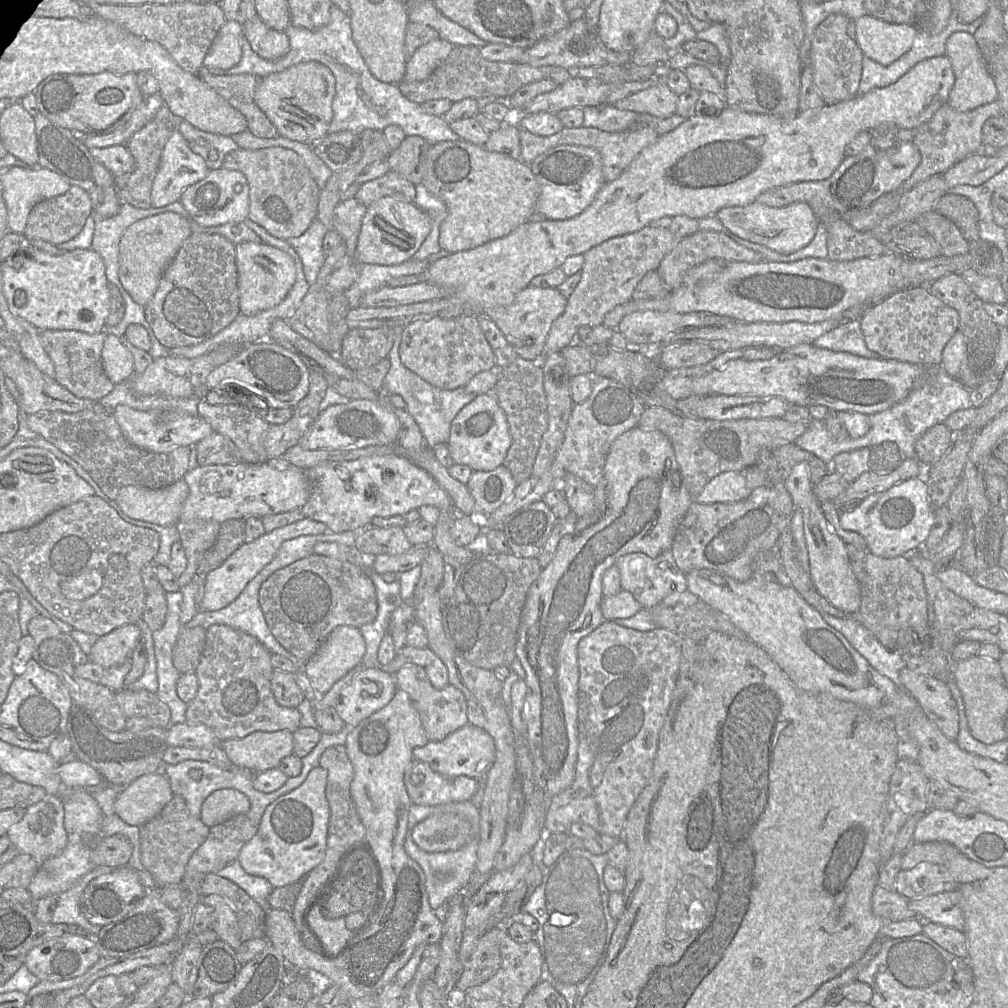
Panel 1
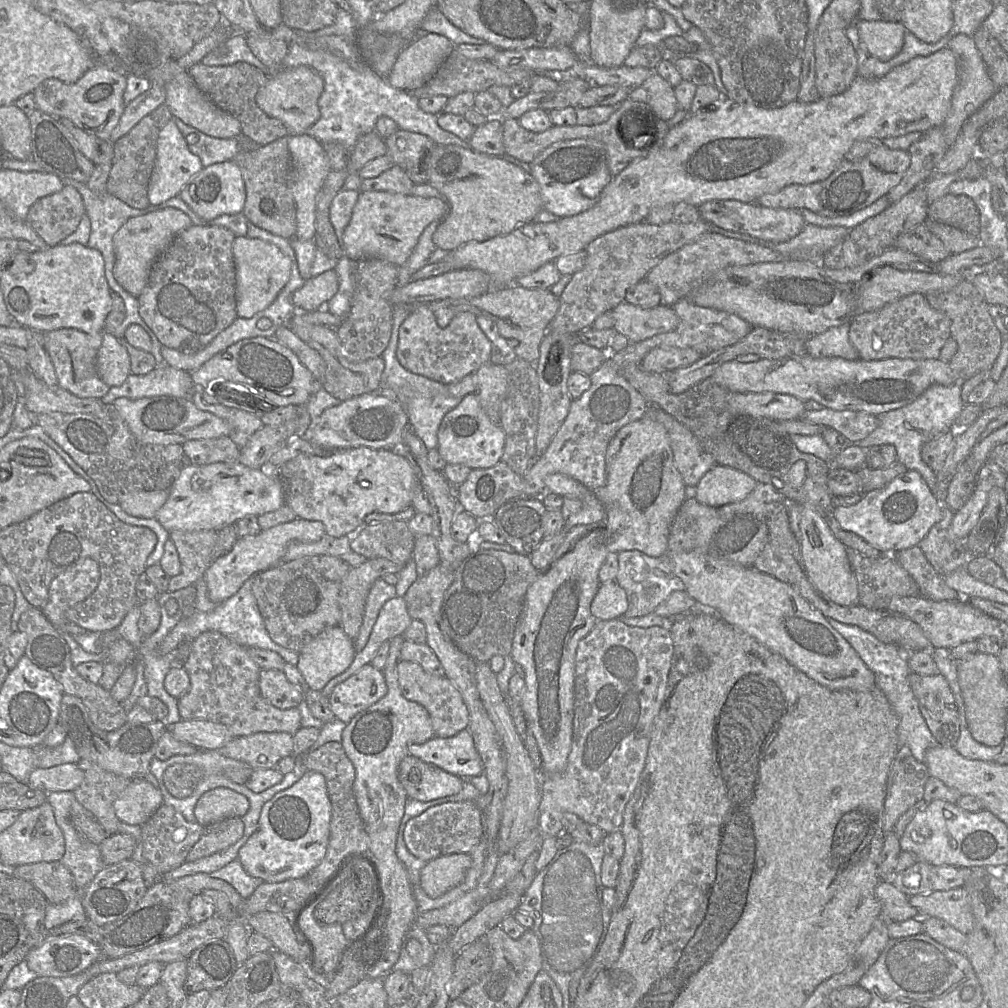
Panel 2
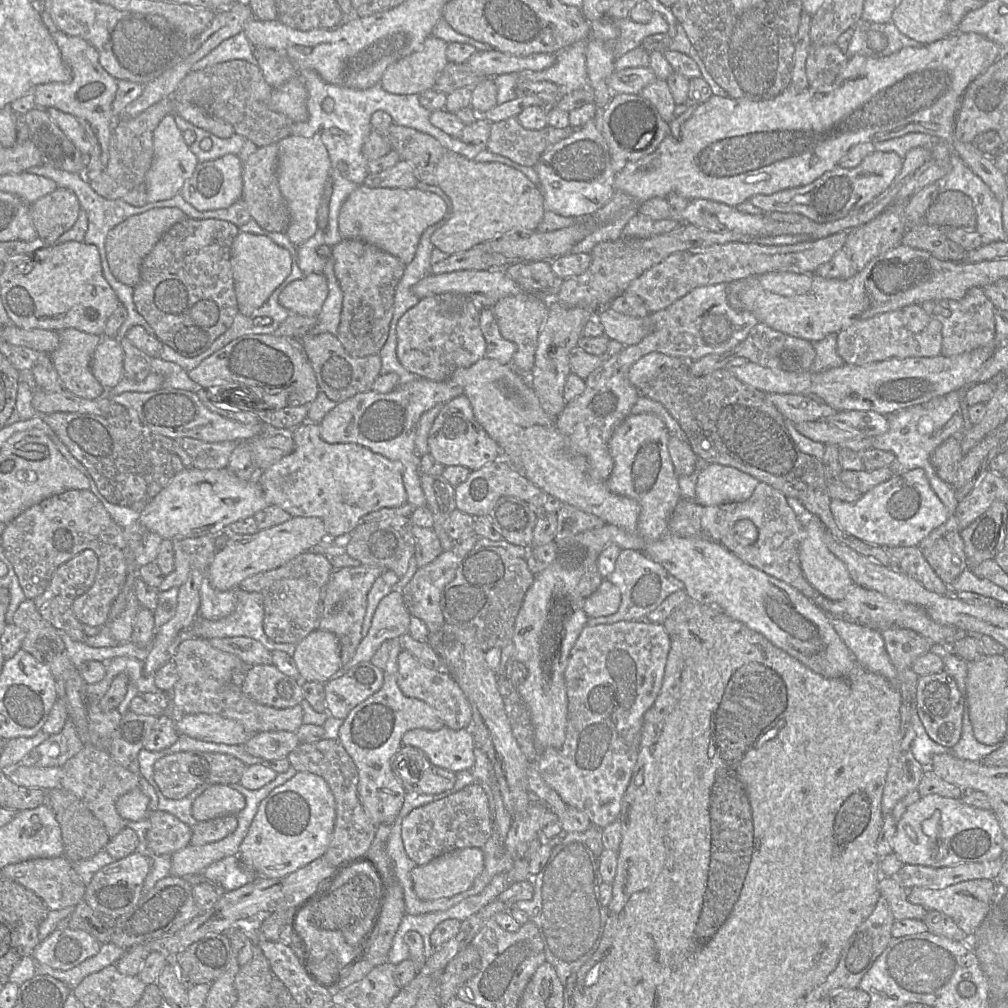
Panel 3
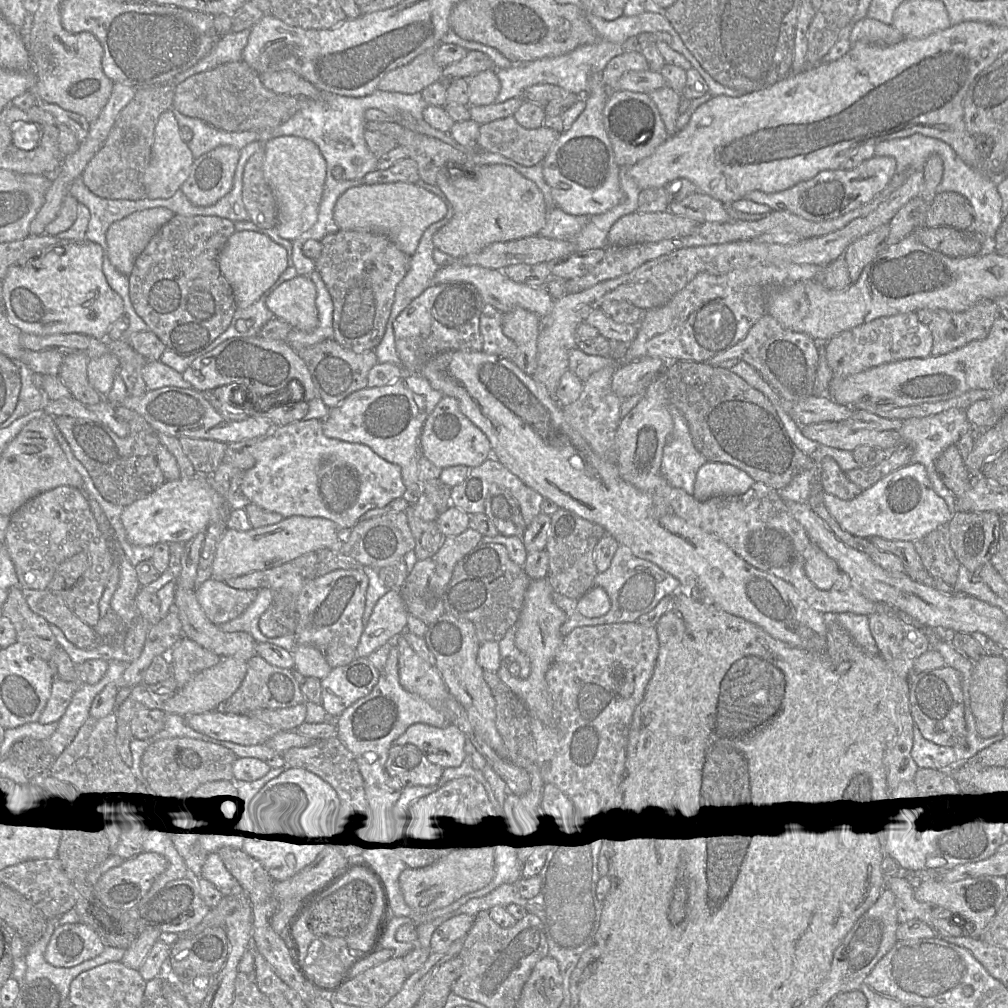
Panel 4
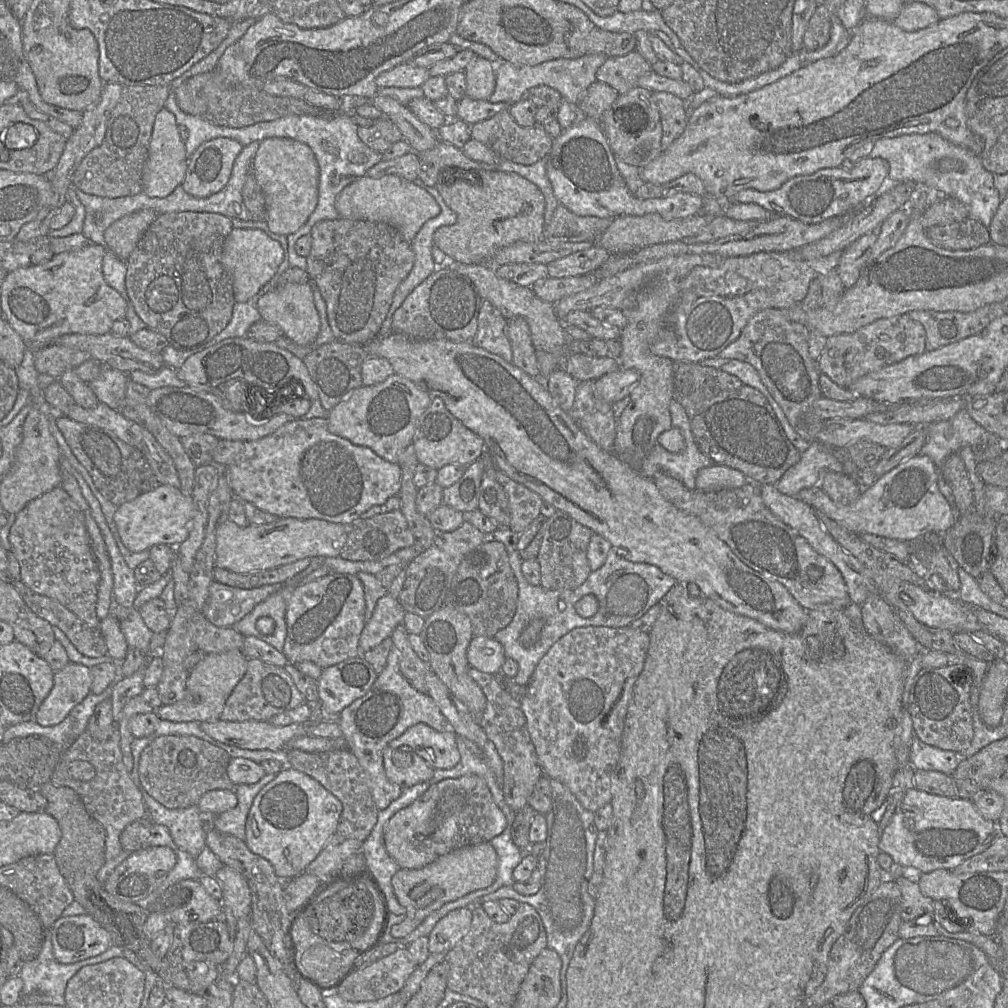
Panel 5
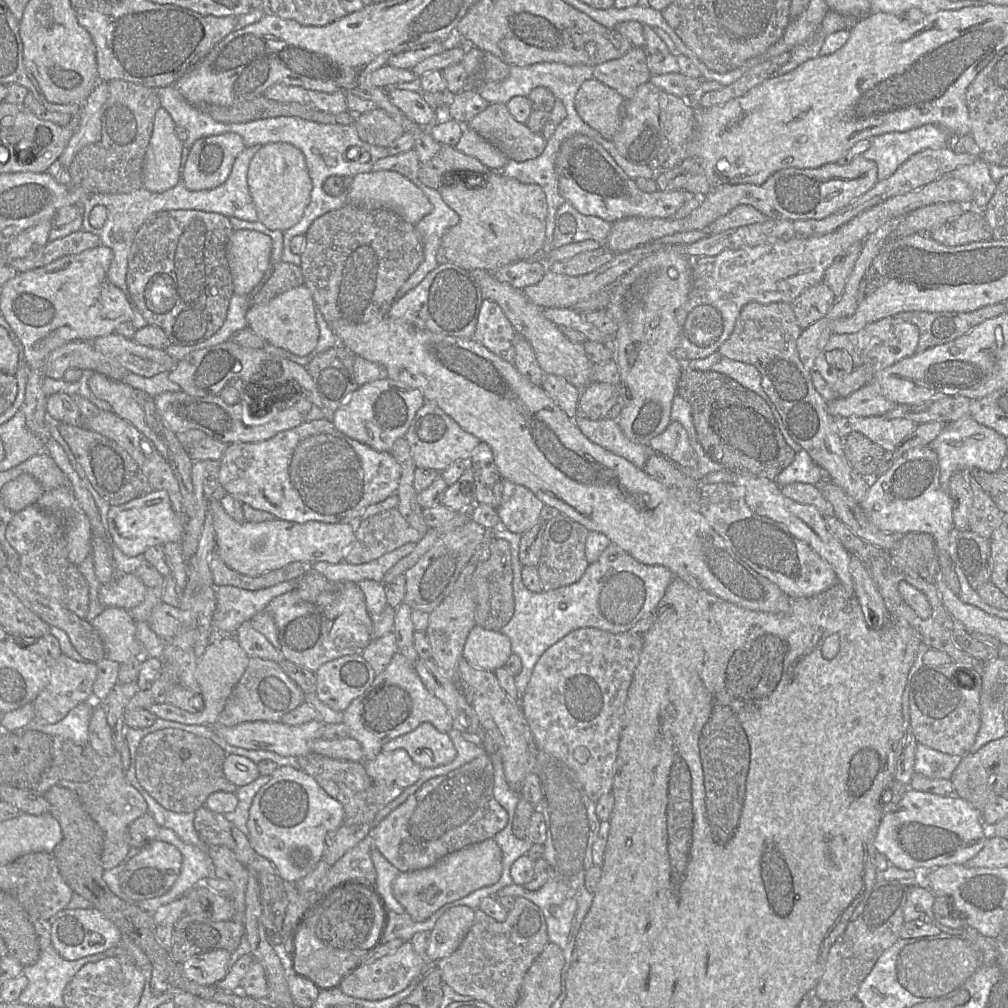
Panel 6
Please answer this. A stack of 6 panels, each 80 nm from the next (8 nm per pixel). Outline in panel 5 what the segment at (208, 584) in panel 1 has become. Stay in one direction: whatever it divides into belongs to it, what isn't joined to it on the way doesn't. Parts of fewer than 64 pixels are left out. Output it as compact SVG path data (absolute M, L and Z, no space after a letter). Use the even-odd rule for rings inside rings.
M279 518L269 524L240 527L227 519L217 529L215 566L235 573L253 573L304 558L338 557L346 543L348 527L326 520L297 518Z

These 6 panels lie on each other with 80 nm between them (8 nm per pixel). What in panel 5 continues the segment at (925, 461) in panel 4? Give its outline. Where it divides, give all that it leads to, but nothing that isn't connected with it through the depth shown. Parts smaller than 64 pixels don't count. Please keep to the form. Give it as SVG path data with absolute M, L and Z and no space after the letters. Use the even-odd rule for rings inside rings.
M966 409L960 410L948 420L933 422L925 427L927 438L920 450L920 454L930 457L934 462L937 470L937 485L939 491L953 507L953 495L951 489L942 475L942 468L947 457L953 453L957 453L964 446L970 446L977 458L977 462L991 460L998 457L1003 452L1006 444L974 421Z

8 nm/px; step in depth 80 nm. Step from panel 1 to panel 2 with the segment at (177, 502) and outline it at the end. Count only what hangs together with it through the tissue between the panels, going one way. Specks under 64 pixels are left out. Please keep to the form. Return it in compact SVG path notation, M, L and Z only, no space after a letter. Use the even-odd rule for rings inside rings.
M141 490L123 496L120 506L129 515L151 519L155 518L168 497L169 490Z

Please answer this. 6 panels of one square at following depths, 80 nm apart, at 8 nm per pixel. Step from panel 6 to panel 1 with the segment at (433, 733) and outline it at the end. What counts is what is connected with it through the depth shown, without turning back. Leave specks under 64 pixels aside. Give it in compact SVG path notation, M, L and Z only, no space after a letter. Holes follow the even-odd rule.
M467 723L439 741L429 741L412 751L414 760L426 762L434 771L449 777L467 776L484 781L495 760L495 745L492 737L483 729Z

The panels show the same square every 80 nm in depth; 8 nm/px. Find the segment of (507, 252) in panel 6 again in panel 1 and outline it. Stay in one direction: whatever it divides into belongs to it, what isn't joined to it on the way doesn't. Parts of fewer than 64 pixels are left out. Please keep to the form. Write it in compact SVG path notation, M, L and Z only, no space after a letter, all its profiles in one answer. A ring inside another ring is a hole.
M463 139L431 145L422 184L447 206L439 245L449 253L469 250L510 234L536 211L539 185L528 164Z

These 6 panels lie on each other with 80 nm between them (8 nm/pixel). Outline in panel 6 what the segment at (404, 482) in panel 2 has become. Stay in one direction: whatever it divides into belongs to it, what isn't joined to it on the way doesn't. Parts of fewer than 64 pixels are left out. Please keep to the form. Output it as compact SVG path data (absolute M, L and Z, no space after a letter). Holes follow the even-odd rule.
M326 419L304 421L262 442L228 444L219 462L219 482L223 492L255 509L273 514L275 519L295 523L314 520L356 524L369 505L396 493L401 477L400 465L389 452L376 451L349 438Z

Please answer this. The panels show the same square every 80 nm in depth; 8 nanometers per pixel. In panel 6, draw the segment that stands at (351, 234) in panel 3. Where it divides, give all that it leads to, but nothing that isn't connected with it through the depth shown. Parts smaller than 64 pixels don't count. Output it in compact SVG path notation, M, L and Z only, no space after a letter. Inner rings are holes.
M391 170L370 171L355 175L347 189L347 203L366 208L388 208L413 225L433 210L431 201L413 181Z

